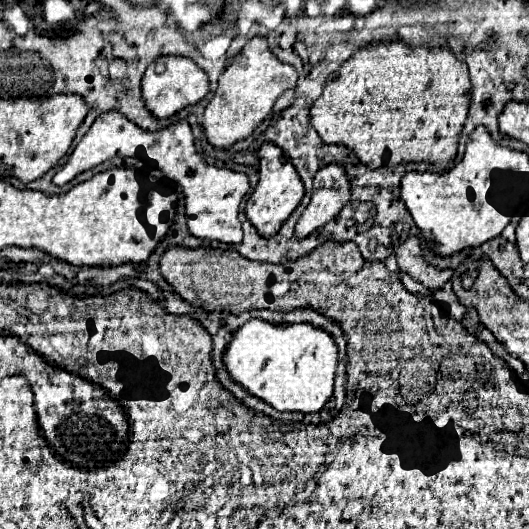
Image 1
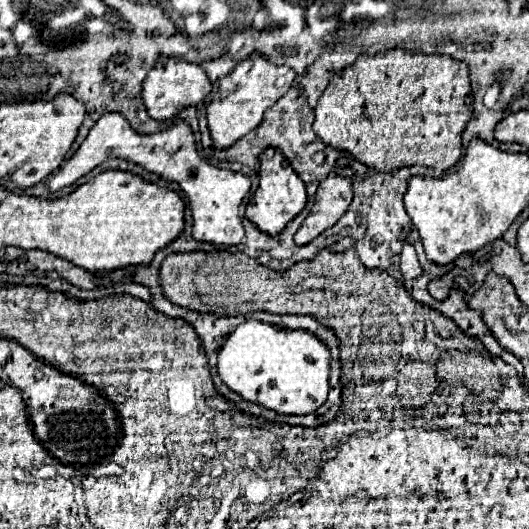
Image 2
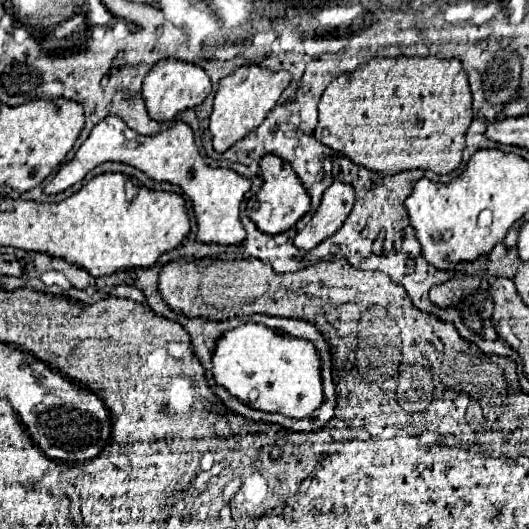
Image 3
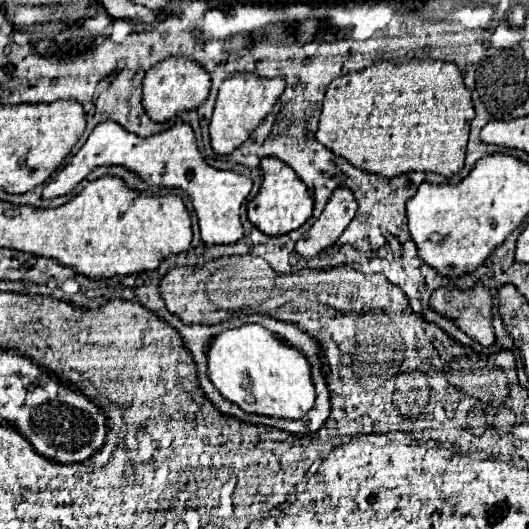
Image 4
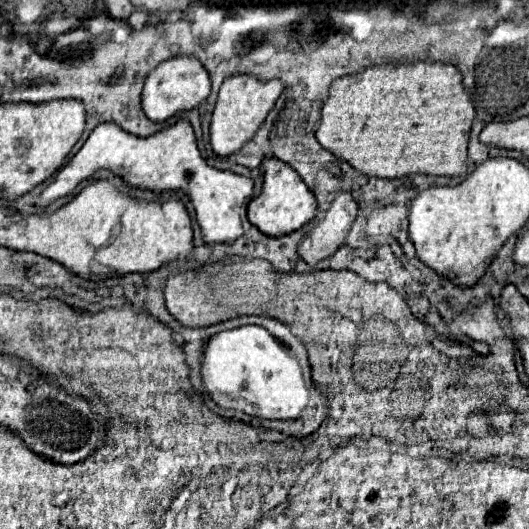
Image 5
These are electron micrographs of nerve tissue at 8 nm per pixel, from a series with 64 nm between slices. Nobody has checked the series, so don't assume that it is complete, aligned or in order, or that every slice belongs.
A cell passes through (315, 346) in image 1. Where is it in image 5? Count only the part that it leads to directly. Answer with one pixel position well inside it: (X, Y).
(246, 370)

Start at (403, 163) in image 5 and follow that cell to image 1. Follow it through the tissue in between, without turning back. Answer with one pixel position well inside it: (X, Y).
(393, 103)

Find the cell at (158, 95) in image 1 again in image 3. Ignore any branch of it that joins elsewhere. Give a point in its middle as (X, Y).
(172, 86)

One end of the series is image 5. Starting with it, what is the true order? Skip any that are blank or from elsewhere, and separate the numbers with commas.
5, 4, 3, 2, 1

